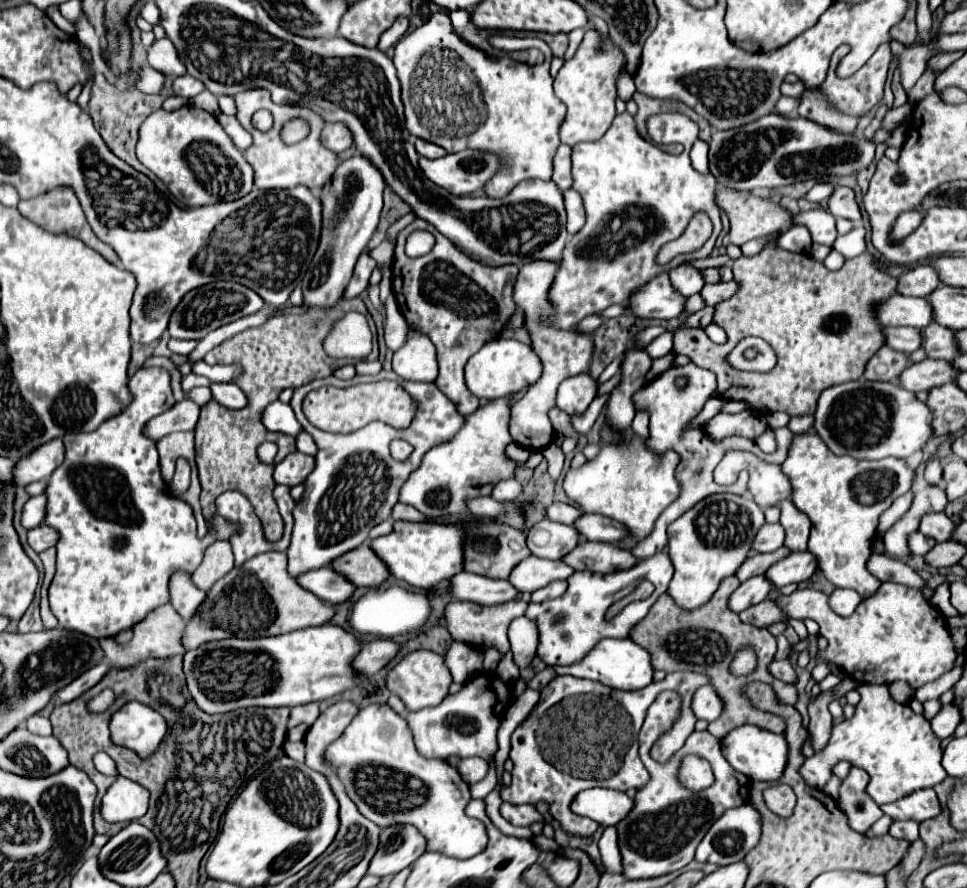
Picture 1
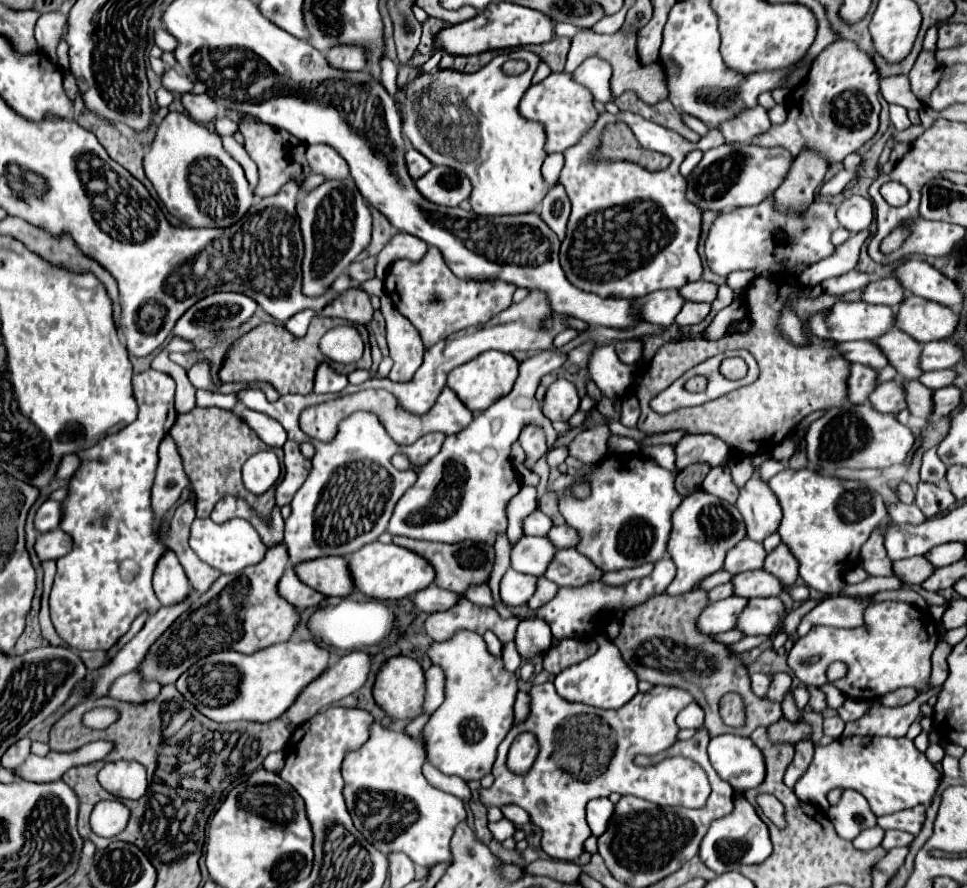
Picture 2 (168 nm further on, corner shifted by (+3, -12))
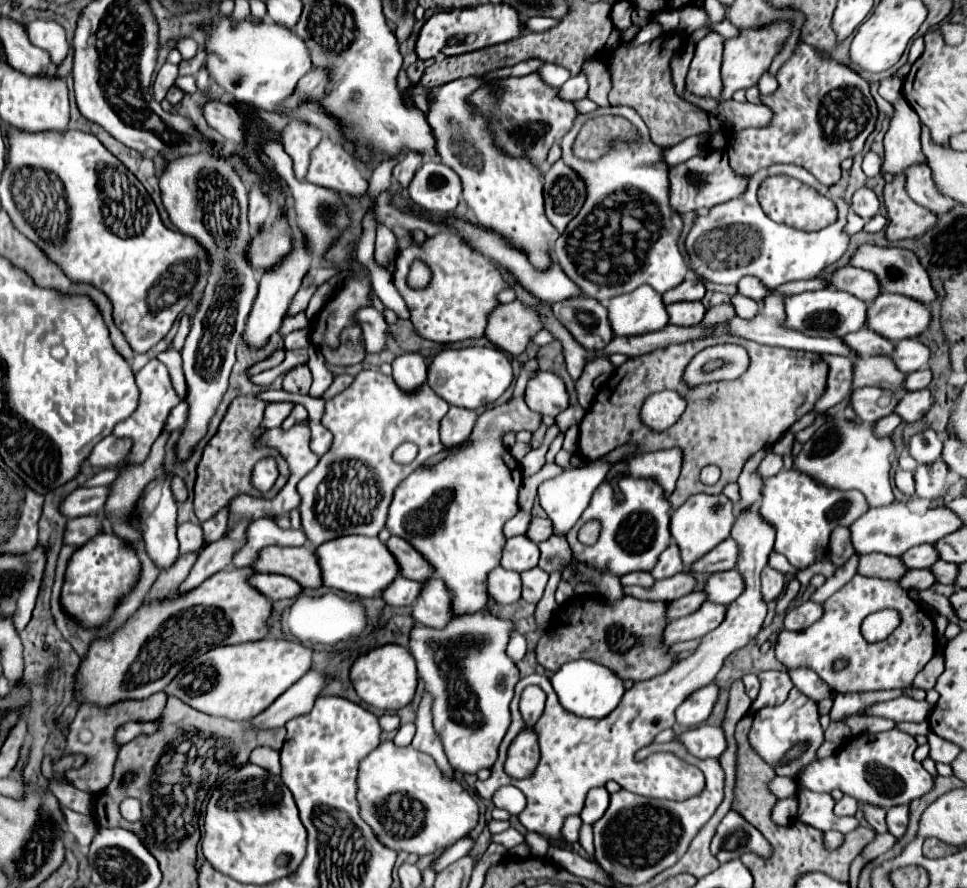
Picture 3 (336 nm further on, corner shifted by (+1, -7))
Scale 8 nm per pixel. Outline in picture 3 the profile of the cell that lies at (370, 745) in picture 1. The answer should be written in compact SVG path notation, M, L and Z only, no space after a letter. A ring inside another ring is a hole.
M382 740L370 756L358 764L358 806L376 838L396 852L428 856L444 852L464 838L478 822L476 800L456 782L442 776L436 762L412 746L396 746Z

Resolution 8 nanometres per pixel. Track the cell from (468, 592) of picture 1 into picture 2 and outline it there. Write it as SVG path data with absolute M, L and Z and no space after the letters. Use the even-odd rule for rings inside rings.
M434 583L430 587L424 587L420 591L416 591L412 595L412 603L418 611L426 611L426 613L436 613L436 611L446 611L448 607L452 607L452 603L456 603L458 595L444 591L440 587L436 587Z

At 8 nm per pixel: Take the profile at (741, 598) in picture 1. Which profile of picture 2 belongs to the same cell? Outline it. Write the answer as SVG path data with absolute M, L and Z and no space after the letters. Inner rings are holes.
M736 595L716 601L700 613L700 617L696 619L696 627L700 629L702 635L716 635L722 631L730 631L734 629L736 615L740 615L744 603L748 603L748 599L740 599Z

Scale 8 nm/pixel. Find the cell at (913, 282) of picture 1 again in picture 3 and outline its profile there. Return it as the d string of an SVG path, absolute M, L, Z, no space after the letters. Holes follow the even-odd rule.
M854 266L840 268L830 278L830 286L844 290L844 292L860 298L860 300L866 300L866 302L874 302L874 298L878 294L882 294L878 290L878 278L874 278L874 274L870 274L868 270L854 268Z

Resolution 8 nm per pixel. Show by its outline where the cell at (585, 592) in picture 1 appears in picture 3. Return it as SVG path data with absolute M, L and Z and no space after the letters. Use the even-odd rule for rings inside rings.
M670 544L658 558L656 566L652 568L652 576L654 580L662 580L662 578L670 578L678 572L682 572L684 566L682 566L682 560L680 560L680 552L678 552L678 546L676 544Z

